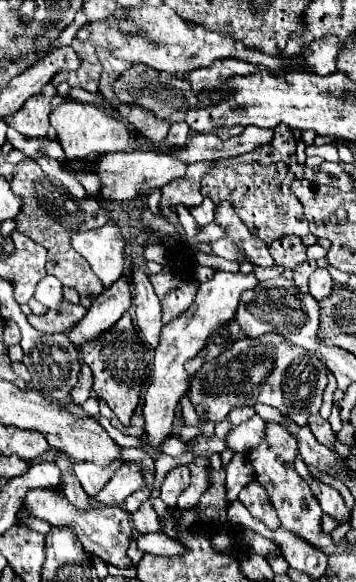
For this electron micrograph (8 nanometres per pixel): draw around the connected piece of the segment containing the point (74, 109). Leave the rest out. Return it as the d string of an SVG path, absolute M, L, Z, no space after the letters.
M61 103L49 115L51 125L57 131L57 141L63 147L69 161L89 161L91 155L103 155L111 151L129 149L129 129L121 119L115 119L109 111L87 103Z

